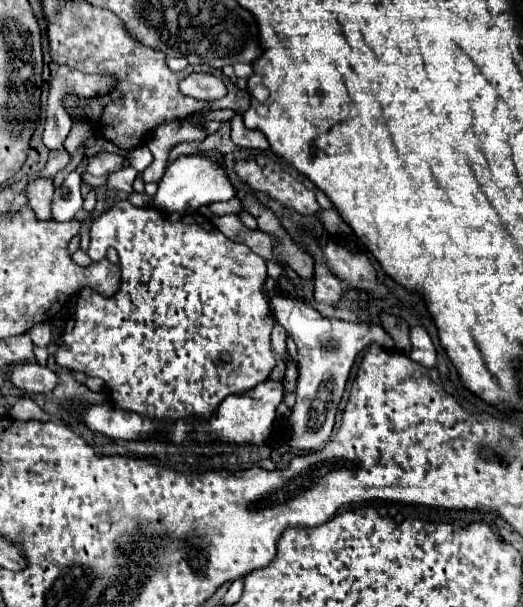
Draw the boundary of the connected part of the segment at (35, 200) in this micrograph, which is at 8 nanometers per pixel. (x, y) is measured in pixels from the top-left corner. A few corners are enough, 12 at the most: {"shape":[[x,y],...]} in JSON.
{"shape":[[52,177],[28,181],[28,205],[42,221],[52,219]]}

